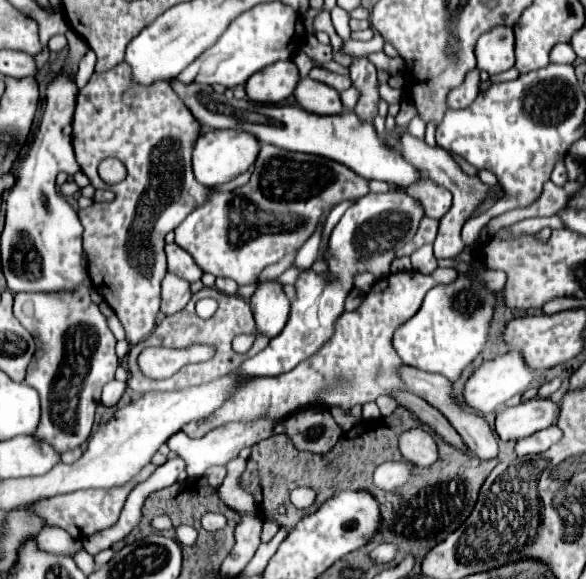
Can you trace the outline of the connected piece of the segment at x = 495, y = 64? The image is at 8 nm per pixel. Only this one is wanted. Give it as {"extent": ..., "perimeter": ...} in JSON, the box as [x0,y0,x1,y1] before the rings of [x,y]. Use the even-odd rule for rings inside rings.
{"extent":[475,26,515,76],"perimeter":[[[497,26],[485,32],[475,46],[477,68],[485,70],[489,76],[501,74],[515,66],[515,38],[513,28]]]}

